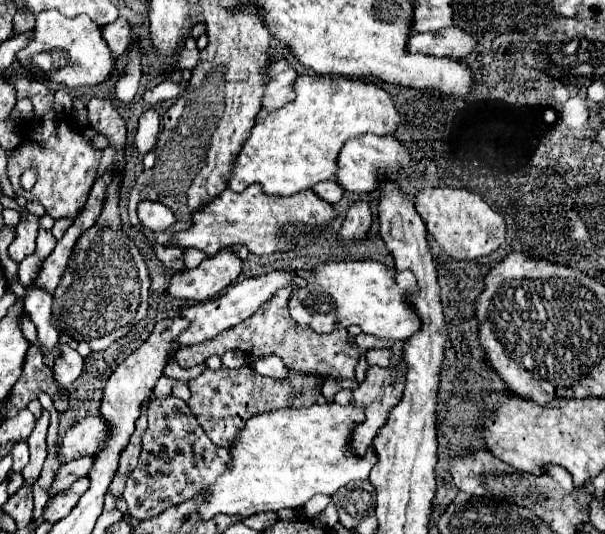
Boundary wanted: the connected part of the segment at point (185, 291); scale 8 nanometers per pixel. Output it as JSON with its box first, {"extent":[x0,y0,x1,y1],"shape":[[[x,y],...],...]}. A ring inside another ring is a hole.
{"extent":[168,249,242,301],"shape":[[[222,249],[214,257],[204,259],[200,267],[176,273],[170,281],[168,293],[186,301],[208,301],[232,285],[240,271],[242,261],[230,249]]]}

